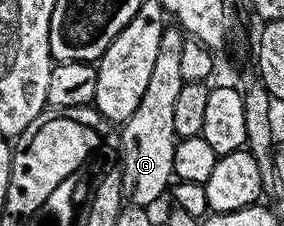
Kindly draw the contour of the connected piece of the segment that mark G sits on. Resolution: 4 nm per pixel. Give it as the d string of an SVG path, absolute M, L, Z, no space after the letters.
M164 26L157 62L153 64L149 85L145 85L141 105L133 109L133 117L129 117L119 131L117 170L121 173L124 196L136 207L150 208L151 203L157 202L166 191L168 194L173 183L173 153L177 142L173 129L173 105L184 85L181 77L184 38L184 32L178 26Z

